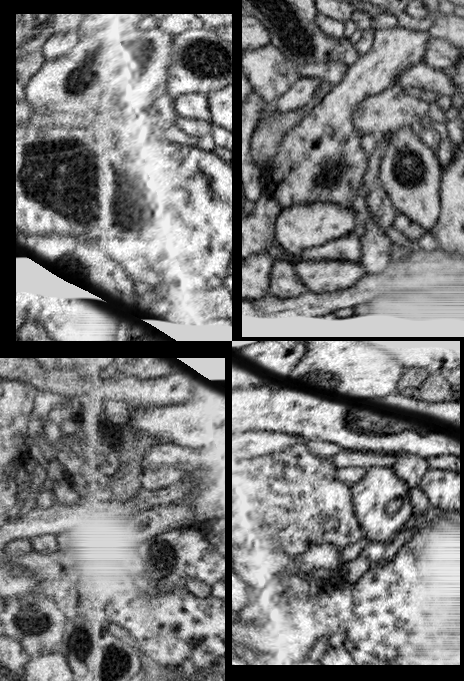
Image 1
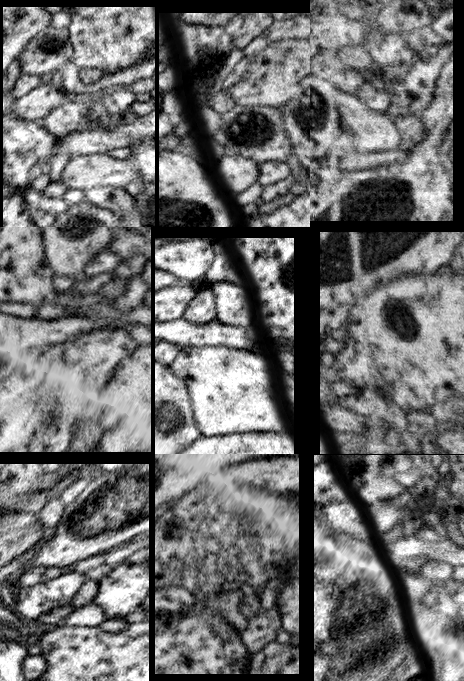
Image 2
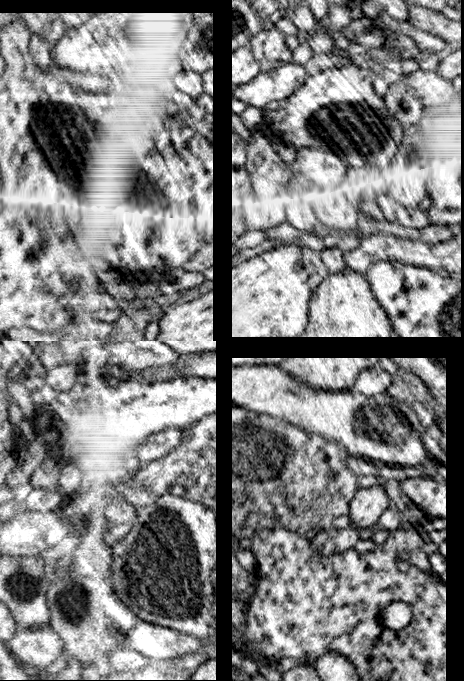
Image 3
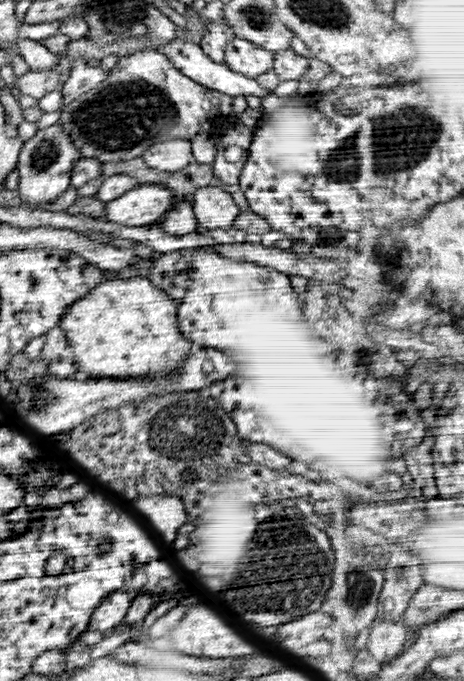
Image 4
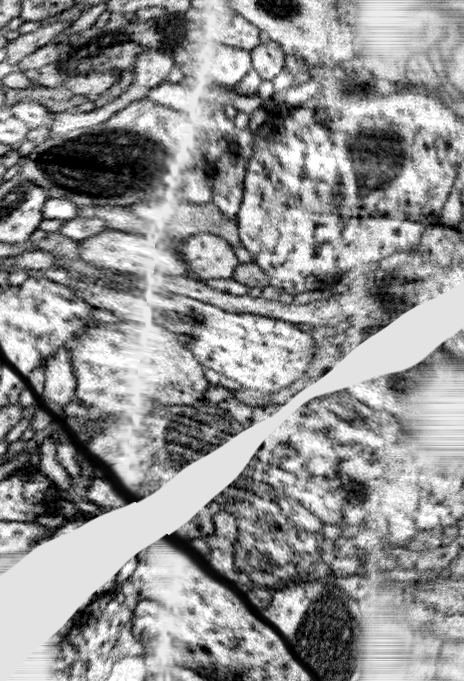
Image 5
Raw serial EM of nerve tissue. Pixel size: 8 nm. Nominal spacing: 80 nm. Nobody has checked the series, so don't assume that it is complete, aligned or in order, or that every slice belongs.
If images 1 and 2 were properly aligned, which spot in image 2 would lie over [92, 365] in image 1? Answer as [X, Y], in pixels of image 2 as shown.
[377, 417]

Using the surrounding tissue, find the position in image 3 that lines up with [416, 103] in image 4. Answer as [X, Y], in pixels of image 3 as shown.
[61, 105]

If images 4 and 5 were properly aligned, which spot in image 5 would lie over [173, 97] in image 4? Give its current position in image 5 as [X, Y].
[169, 143]

